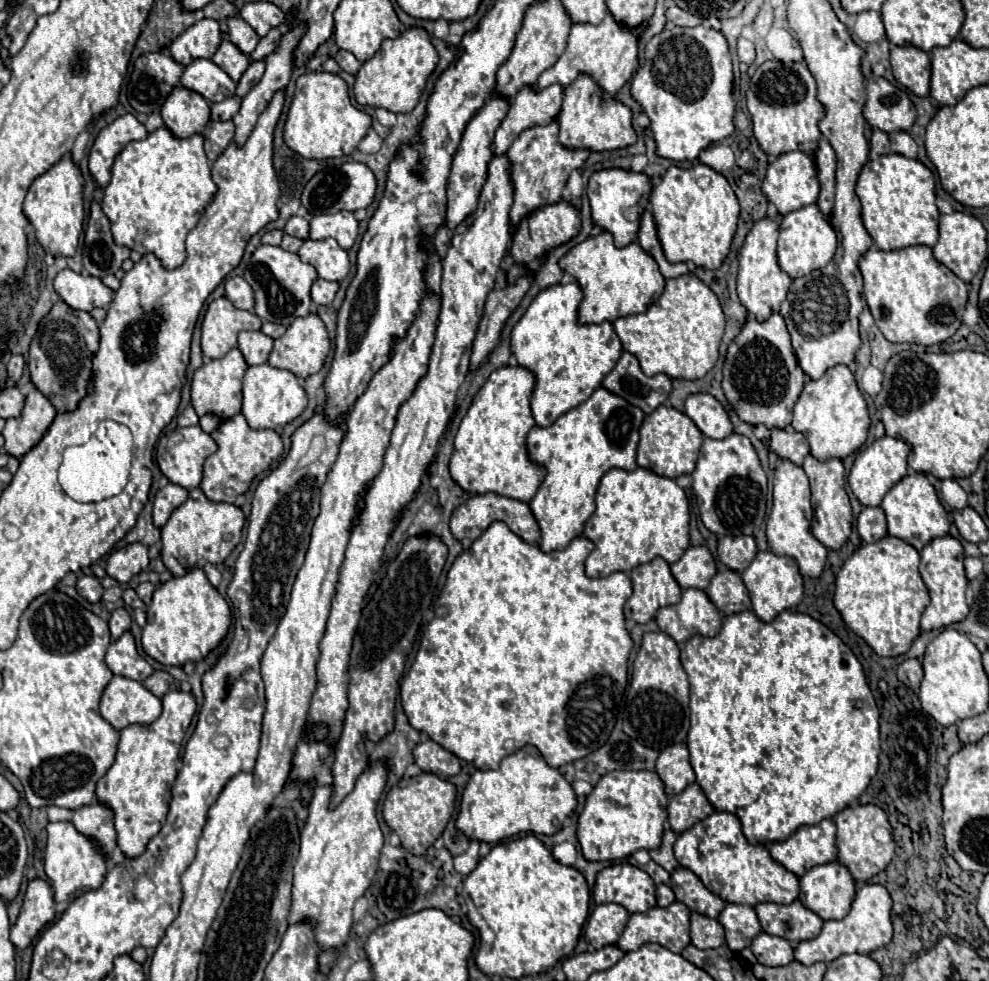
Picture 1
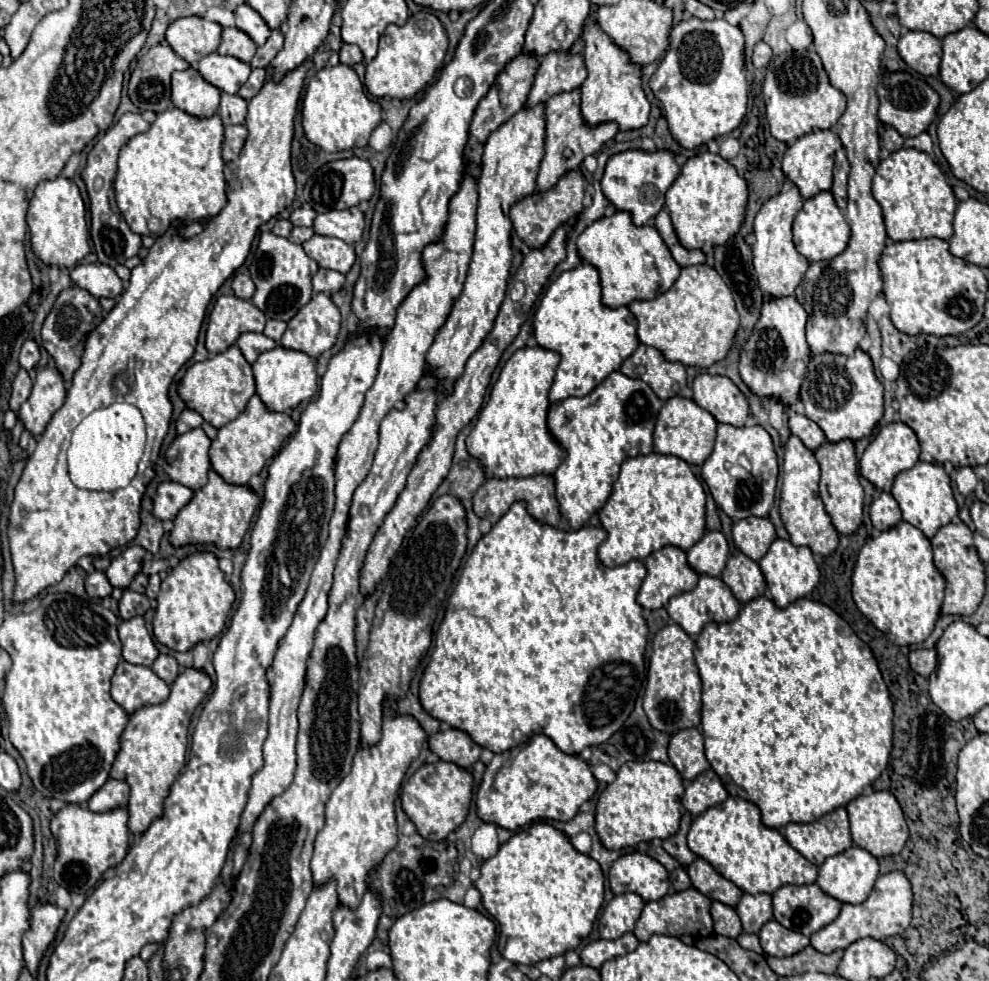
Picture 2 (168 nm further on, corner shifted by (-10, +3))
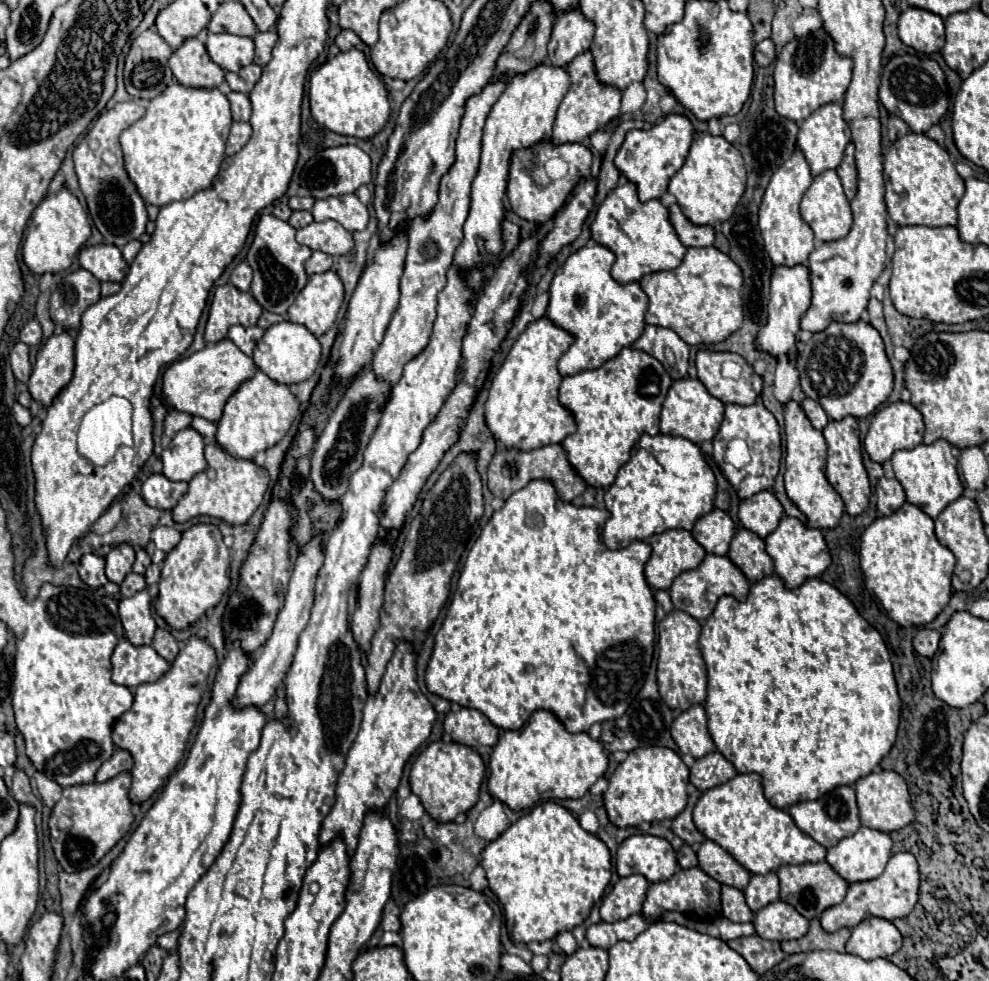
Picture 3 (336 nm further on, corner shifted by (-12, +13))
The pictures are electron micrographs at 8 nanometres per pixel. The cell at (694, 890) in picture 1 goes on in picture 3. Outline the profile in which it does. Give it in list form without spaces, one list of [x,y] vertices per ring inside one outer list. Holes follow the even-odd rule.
[[[706,839],[698,847],[698,867],[722,885],[744,889],[750,881],[750,873],[718,843]]]

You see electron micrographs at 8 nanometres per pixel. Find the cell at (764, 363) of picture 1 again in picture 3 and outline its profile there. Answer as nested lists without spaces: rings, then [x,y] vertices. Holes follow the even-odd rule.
[[[806,265],[776,267],[772,273],[772,289],[768,303],[768,323],[758,333],[758,349],[768,351],[770,355],[788,355],[796,351],[796,333],[800,331],[800,317],[810,307],[810,269]]]

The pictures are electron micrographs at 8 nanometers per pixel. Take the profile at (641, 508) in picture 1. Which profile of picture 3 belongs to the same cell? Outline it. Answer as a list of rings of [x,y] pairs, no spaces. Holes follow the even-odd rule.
[[[642,435],[632,449],[632,457],[620,467],[616,481],[606,489],[604,503],[610,511],[610,519],[604,527],[604,543],[608,549],[628,547],[632,541],[646,541],[648,537],[666,529],[692,529],[700,515],[706,515],[714,507],[716,477],[712,467],[706,463],[700,447],[684,437],[674,435]]]

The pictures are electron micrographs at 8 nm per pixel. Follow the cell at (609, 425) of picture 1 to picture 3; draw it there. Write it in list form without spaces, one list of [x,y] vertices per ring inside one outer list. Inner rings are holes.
[[[624,347],[602,367],[566,375],[560,385],[560,403],[566,405],[578,423],[576,433],[568,435],[562,445],[570,465],[580,477],[594,487],[610,487],[618,469],[630,459],[632,445],[642,433],[660,433],[660,411],[672,385],[664,365],[646,351]]]

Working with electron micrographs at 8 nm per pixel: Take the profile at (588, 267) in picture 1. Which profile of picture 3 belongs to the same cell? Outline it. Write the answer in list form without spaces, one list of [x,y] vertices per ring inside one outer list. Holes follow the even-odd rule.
[[[632,181],[618,185],[614,191],[608,193],[608,197],[598,207],[596,219],[590,225],[590,229],[592,229],[592,239],[596,243],[606,245],[616,253],[612,277],[618,283],[640,281],[644,275],[652,271],[676,269],[686,255],[686,247],[678,239],[668,219],[668,209],[662,205],[660,199],[650,199],[642,203],[638,199],[638,191]]]

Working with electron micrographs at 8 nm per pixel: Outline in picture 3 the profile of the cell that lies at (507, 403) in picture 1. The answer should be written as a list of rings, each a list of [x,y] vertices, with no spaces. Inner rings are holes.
[[[548,317],[532,321],[518,341],[512,345],[506,361],[492,379],[486,401],[486,423],[490,431],[506,447],[530,451],[536,447],[562,443],[566,435],[576,431],[574,415],[558,401],[558,387],[562,375],[558,373],[558,359],[574,343],[574,337],[556,327]]]

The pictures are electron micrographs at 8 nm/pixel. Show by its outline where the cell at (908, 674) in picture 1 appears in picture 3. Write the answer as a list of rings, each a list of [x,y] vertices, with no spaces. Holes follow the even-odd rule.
[[[922,627],[914,635],[914,649],[924,657],[932,657],[938,651],[938,643],[940,643],[940,633],[936,629]]]

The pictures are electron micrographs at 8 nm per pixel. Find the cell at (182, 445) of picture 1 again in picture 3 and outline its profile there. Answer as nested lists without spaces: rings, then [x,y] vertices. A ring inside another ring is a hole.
[[[192,427],[176,433],[176,437],[172,439],[170,447],[162,453],[162,475],[168,477],[170,481],[190,481],[196,473],[204,471],[206,467],[206,459],[204,459],[204,439],[200,437],[200,433],[196,433]]]

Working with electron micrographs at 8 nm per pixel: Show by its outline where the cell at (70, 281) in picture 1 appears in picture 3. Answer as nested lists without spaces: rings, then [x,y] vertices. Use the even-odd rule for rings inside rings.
[[[92,245],[80,251],[80,265],[90,271],[98,281],[122,283],[128,275],[128,263],[116,245]]]

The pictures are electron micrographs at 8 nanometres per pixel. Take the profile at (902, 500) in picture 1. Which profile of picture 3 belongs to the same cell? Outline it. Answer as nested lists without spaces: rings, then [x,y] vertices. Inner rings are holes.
[[[938,439],[930,445],[920,443],[914,449],[902,449],[896,451],[890,459],[892,469],[896,479],[902,483],[904,491],[906,491],[906,499],[920,507],[924,513],[928,513],[932,519],[938,517],[938,513],[952,501],[956,501],[962,495],[962,483],[958,477],[958,461],[952,455],[952,445],[944,439]]]

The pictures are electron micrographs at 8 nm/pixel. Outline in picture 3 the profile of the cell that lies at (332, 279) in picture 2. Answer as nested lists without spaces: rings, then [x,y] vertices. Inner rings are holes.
[[[312,251],[312,257],[306,261],[306,273],[314,275],[328,269],[332,269],[332,257],[322,251]]]

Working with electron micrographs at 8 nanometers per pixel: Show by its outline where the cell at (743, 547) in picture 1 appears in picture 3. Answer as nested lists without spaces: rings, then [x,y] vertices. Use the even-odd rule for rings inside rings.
[[[758,491],[740,503],[738,517],[742,525],[766,539],[784,517],[784,509],[772,491]]]

